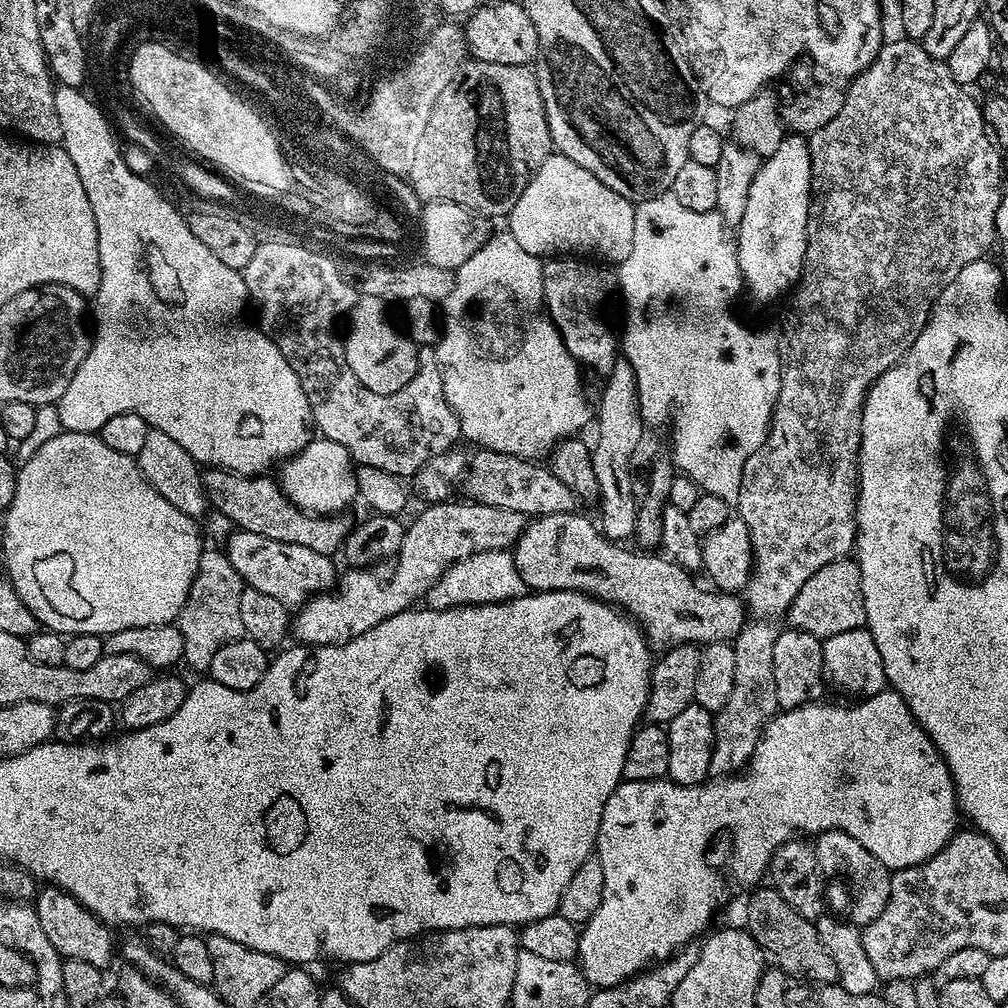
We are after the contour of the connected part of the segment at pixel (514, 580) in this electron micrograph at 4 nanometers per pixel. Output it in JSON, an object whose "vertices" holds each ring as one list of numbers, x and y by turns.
{"vertices":[[511,551,475,552,457,564,449,564,426,597,430,608,460,608,463,604,498,604,525,591,522,578,512,561]]}

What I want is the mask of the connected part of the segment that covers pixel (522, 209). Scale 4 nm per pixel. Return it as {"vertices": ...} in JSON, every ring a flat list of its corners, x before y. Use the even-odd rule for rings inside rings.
{"vertices":[[553,154,546,157,537,172,532,173,526,190,522,190,522,198,518,198,514,210,506,217,506,228,514,238,518,238,518,246,522,246,522,250,541,258,552,258,557,253,576,254,579,248,585,248,589,257,604,262,619,262,630,258,630,250,634,246,635,213,633,201,622,198,622,194,598,182,590,170,582,170,578,162,570,162,570,158]]}

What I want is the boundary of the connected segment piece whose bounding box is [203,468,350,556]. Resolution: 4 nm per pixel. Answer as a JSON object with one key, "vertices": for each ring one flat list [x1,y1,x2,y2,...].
{"vertices":[[208,468,203,473,204,495,215,511,232,520,239,530,284,542,306,546,323,556,332,556,343,545,344,537,350,531,340,514,305,514,288,501,284,491,275,479,267,480,267,475,237,476,225,468]]}

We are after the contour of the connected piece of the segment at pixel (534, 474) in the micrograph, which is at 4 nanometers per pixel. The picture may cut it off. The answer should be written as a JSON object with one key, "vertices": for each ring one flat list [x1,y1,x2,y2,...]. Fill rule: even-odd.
{"vertices":[[480,448,477,456,467,461,466,480,468,492,473,501,486,506,502,506,502,510,518,510,525,518,535,518,546,514,574,512,578,508,577,497,552,473,551,467,534,460,523,460,505,452,492,452]]}

